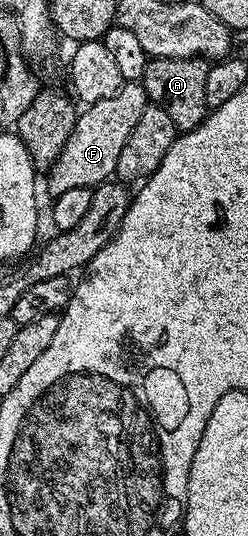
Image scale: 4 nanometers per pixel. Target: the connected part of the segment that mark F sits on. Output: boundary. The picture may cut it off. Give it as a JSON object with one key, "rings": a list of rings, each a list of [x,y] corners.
{"rings":[[[124,82],[112,98],[100,98],[100,102],[85,105],[77,113],[74,129],[64,150],[48,169],[51,193],[73,188],[93,190],[99,184],[107,183],[117,173],[120,150],[124,150],[128,134],[136,130],[136,122],[140,122],[140,114],[144,114],[147,106],[148,97],[140,82]]]}

